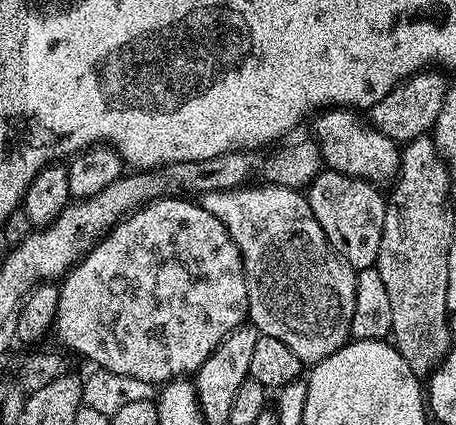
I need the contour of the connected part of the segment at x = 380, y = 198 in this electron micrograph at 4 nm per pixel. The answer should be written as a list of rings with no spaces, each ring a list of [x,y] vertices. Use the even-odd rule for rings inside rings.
[[[323,170],[311,181],[305,195],[325,238],[331,243],[331,249],[351,269],[376,267],[387,204],[384,193],[376,185],[367,184],[364,180]]]

